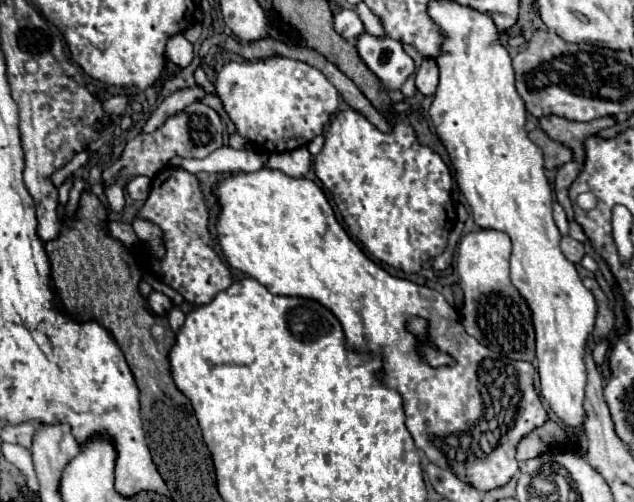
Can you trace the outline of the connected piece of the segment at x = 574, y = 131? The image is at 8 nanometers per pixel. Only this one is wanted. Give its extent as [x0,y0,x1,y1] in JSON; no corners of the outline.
[540,116,616,162]

